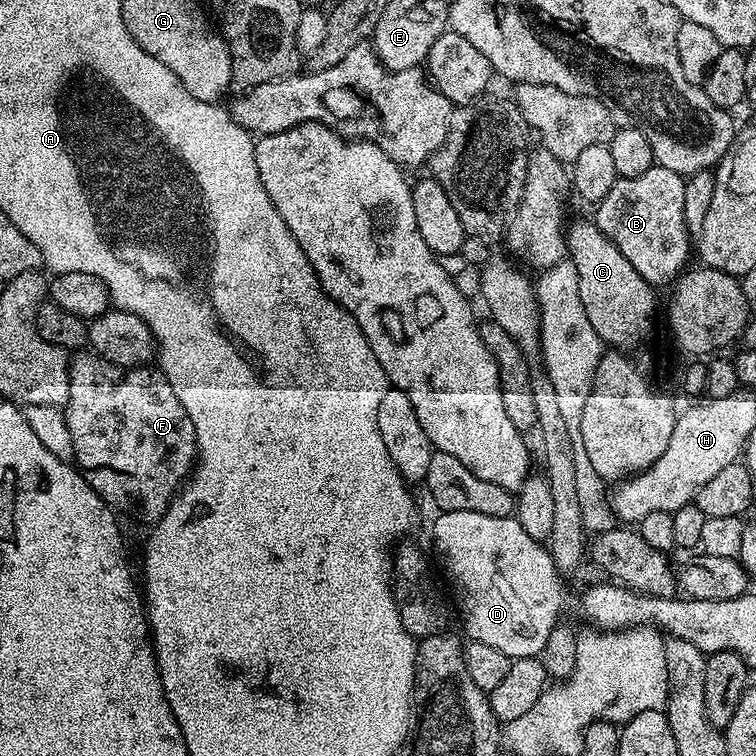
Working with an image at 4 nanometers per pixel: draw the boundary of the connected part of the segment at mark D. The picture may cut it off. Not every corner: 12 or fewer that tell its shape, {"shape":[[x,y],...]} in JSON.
{"shape":[[440,512],[467,639],[539,657],[565,581],[515,515]]}

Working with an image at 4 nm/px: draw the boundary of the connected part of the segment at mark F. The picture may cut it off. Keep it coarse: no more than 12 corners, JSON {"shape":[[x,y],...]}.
{"shape":[[73,355],[75,467],[113,509],[168,512],[196,431],[159,367]]}

